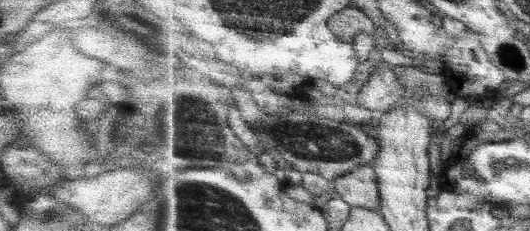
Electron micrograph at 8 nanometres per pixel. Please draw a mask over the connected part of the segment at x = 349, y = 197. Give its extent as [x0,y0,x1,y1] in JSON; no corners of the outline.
[333,165,381,210]

